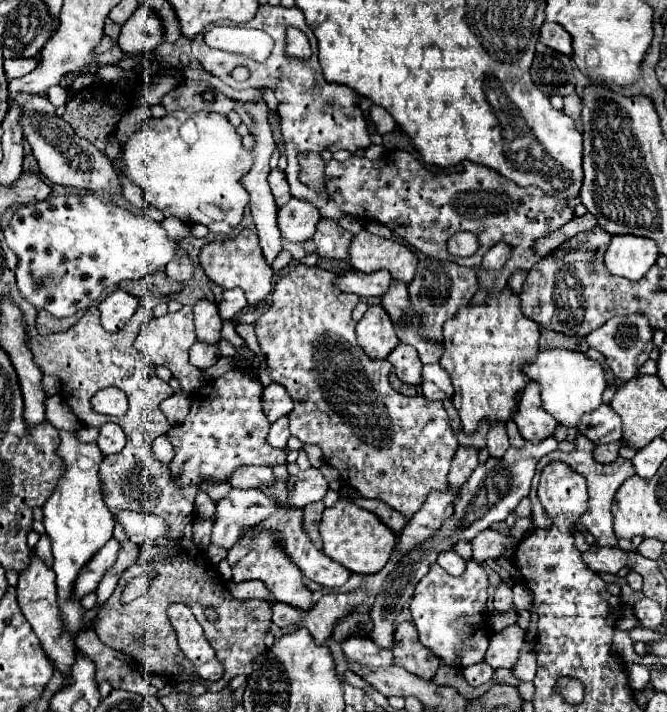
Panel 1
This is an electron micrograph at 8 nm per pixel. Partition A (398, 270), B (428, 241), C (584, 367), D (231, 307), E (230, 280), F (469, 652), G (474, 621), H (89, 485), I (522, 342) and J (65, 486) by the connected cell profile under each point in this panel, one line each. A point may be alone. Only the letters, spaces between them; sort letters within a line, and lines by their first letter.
A
B
C
D
E
F G
H J
I

